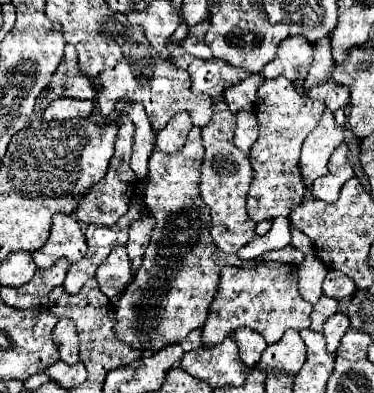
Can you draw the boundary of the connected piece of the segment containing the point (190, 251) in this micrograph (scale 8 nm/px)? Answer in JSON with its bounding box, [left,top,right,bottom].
[114,127,242,351]

